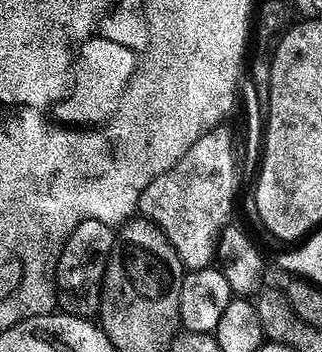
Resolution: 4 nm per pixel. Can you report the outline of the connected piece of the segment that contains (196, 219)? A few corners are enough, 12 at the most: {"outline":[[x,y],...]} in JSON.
{"outline":[[221,125],[140,194],[190,271],[217,258],[238,151]]}

